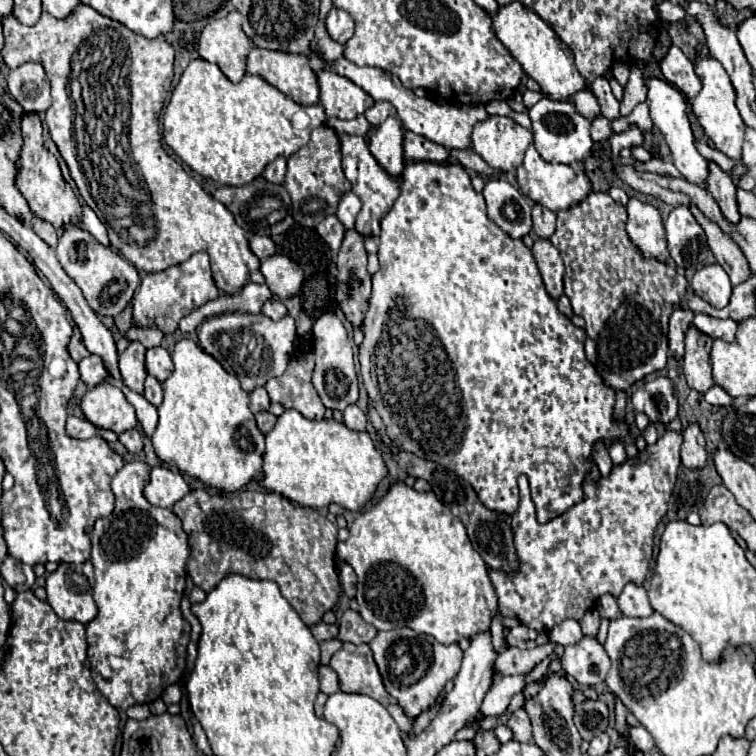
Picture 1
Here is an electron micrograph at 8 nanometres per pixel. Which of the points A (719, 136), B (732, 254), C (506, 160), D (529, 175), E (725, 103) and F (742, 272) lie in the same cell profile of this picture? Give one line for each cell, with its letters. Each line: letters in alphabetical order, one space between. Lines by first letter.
A E
B F
C
D

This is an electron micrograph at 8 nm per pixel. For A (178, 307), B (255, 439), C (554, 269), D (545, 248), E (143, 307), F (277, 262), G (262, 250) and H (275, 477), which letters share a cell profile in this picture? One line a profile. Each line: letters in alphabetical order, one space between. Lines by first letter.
A E
B
C D
F
G
H

